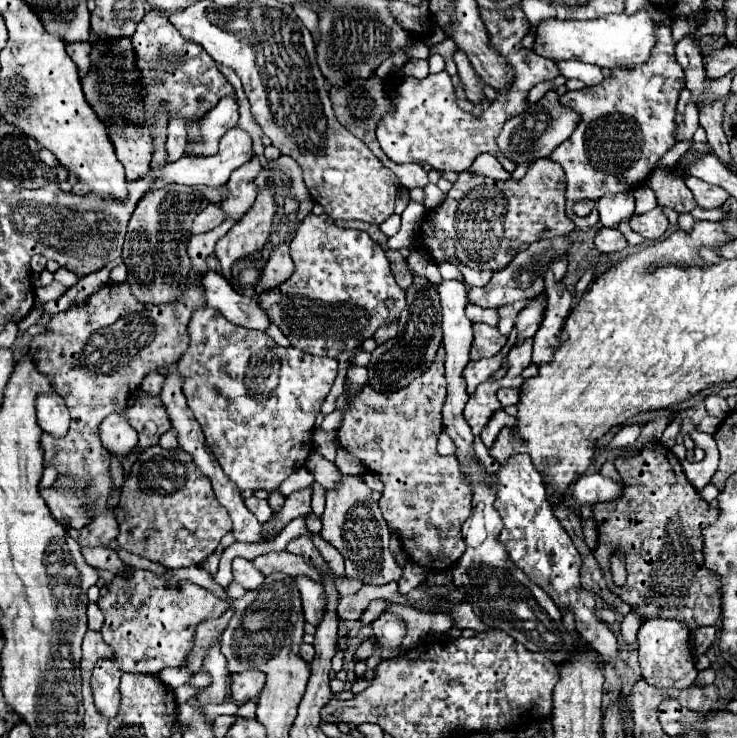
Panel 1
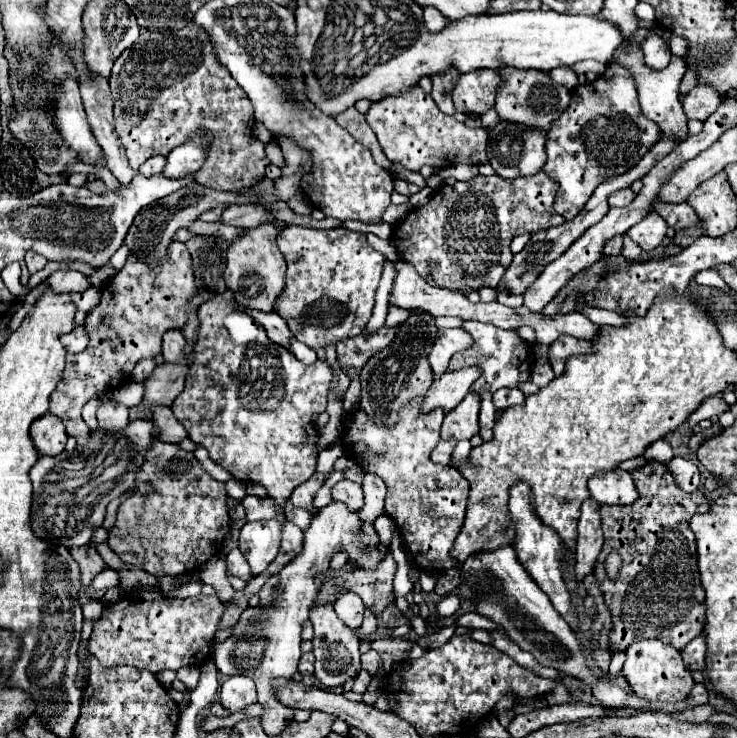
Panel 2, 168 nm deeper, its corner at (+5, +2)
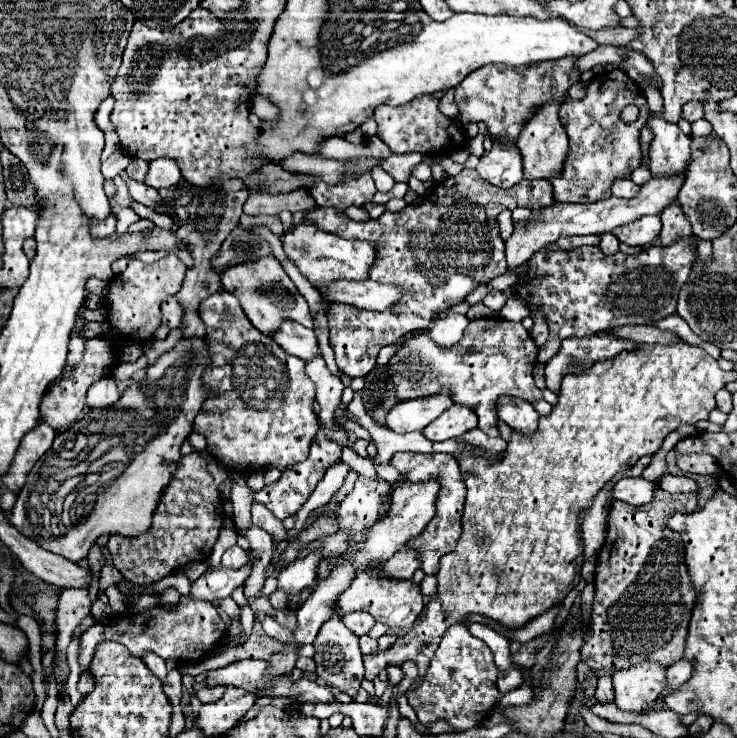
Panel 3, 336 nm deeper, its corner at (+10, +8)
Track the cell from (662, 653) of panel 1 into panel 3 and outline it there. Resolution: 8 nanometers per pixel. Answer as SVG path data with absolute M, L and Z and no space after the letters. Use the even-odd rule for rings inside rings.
M644 658L634 666L614 670L614 700L618 708L626 712L646 712L668 686L666 670L666 666L650 658Z

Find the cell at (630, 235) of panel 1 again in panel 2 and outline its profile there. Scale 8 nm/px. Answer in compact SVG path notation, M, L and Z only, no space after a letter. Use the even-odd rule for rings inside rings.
M625 234L623 236L623 240L625 240L625 246L623 246L623 256L627 258L627 260L639 260L639 258L643 258L643 250Z

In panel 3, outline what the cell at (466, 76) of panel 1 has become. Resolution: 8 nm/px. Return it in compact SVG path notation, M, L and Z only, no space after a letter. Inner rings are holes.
M574 56L564 60L548 60L548 64L532 64L524 68L512 68L504 64L488 64L470 72L456 86L458 116L456 122L466 126L468 122L484 122L488 132L498 138L498 142L516 142L520 124L544 102L564 102L568 98L568 88L580 80L576 72Z

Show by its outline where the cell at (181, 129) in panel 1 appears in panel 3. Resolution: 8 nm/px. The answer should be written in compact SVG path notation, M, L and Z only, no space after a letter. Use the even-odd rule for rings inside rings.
M132 158L132 162L128 164L128 174L134 178L134 180L144 180L146 178L146 170L148 170L148 162L142 160L142 158Z

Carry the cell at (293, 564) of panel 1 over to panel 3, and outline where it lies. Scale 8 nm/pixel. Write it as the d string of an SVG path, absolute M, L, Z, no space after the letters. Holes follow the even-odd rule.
M406 548L404 552L396 552L380 566L380 576L390 580L410 580L418 568L420 562L416 560L416 552Z

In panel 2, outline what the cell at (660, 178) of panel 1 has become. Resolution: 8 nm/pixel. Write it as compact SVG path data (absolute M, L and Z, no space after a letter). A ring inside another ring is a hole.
M683 202L683 204L657 204L655 210L657 210L657 214L663 216L667 226L671 226L675 232L681 232L681 230L695 226L699 222L695 210L687 202Z

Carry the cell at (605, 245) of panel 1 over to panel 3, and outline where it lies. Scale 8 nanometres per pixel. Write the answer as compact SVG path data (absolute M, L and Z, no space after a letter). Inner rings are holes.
M606 232L606 234L602 234L602 238L600 238L600 250L604 252L604 254L616 254L618 252L618 238L612 234L612 232Z

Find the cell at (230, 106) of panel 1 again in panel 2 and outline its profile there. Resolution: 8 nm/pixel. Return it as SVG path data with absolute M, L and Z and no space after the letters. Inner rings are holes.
M191 136L189 140L191 142L175 148L167 156L167 164L163 168L167 178L185 178L185 174L195 174L205 162L205 148L197 142L197 136Z

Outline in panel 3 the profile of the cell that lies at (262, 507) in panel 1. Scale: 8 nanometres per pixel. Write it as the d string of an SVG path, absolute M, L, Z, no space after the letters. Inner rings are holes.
M320 428L320 432L316 434L316 440L312 442L308 460L304 460L304 464L296 464L296 468L292 468L292 472L284 472L284 474L280 476L280 480L278 480L274 486L266 486L266 488L262 488L260 492L256 492L252 502L264 504L264 506L266 506L276 518L280 518L280 520L284 520L284 518L290 516L290 514L296 514L296 512L300 510L300 506L308 500L308 496L312 494L312 490L316 488L316 484L322 480L322 476L324 476L328 464L334 462L336 458L340 458L340 452L342 452L342 446L336 444L336 442L326 440L324 428Z

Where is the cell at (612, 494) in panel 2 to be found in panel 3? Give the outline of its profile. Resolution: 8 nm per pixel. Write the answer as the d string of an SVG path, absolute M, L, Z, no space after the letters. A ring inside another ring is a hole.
M622 478L612 486L612 496L616 500L640 506L652 500L652 490L656 488L654 482L648 482L644 478Z

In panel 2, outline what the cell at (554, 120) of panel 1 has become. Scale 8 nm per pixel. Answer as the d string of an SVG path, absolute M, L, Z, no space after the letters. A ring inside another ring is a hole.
M499 122L489 132L489 146L487 146L489 164L493 166L495 174L505 178L505 180L513 180L515 174L533 176L533 174L541 172L541 168L543 168L543 164L547 160L545 140L547 140L547 136L541 130L531 130L527 126L513 124L513 122Z

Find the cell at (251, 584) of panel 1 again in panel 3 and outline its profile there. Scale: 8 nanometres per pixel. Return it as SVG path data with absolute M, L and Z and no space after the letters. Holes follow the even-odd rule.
M238 544L232 546L232 548L228 548L224 552L224 556L222 556L222 566L224 568L234 568L236 570L236 568L242 568L246 562L248 562L246 550L242 550Z

